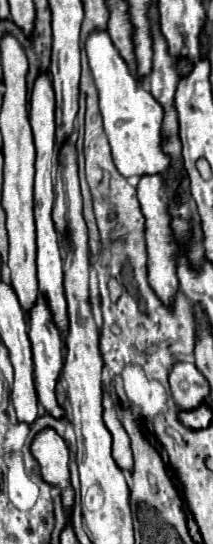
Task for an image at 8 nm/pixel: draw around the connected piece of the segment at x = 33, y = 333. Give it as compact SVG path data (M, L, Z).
M42 294L36 298L34 306L28 312L28 336L30 336L30 342L32 342L32 354L34 354L34 374L36 374L38 400L46 408L46 412L50 412L52 416L60 418L64 414L64 410L56 402L54 386L56 386L56 380L58 380L62 364L64 364L64 354L62 354L62 346L64 344L62 344L62 334L60 334L58 326L54 324L48 300Z

